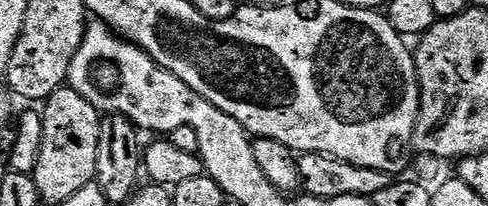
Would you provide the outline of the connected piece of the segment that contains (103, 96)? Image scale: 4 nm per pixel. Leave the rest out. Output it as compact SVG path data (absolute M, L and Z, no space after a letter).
M99 20L93 21L85 29L82 44L70 64L67 85L76 90L78 96L87 100L94 109L103 112L105 115L121 114L141 131L157 130L160 133L157 135L168 136L171 135L174 128L188 126L194 128L194 132L198 132L199 156L204 164L205 173L218 184L221 190L224 189L224 178L228 180L228 178L237 177L238 162L248 164L248 158L252 162L257 162L250 136L237 121L230 116L226 116L226 112L214 108L214 104L210 104L202 96L198 96L198 92L194 92L189 86L182 84L182 80L178 80L178 76L162 69L145 50L138 48L132 42L127 42L119 34L113 34Z

